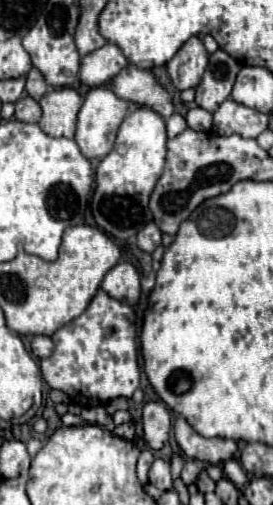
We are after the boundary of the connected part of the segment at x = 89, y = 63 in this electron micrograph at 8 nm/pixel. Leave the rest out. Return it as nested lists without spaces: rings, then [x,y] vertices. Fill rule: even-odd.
[[[107,43],[99,51],[81,59],[81,81],[89,87],[105,85],[127,65],[129,61],[123,51],[115,43]]]

